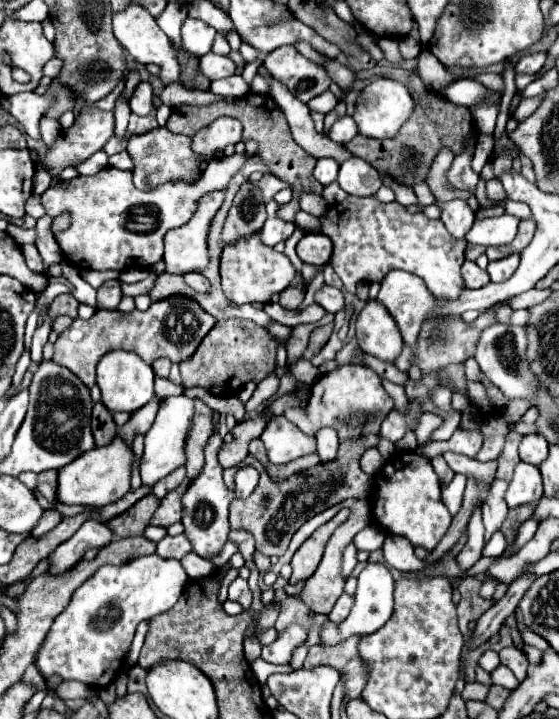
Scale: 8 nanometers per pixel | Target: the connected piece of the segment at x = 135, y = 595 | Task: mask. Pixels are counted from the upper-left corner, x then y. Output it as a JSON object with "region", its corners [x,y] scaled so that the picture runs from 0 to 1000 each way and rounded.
{"region":[[[258,772],[247,777],[236,777],[222,786],[186,786],[179,789],[161,805],[154,805],[129,828],[118,847],[97,861],[68,911],[64,925],[79,944],[93,939],[107,939],[114,947],[147,947],[165,955],[190,955],[204,947],[211,933],[222,925],[222,914],[233,905],[240,878],[250,864],[272,861],[286,853],[297,853],[311,844],[311,839],[326,828],[326,814],[336,805],[333,794],[326,791],[318,777],[290,777],[283,772]]]}

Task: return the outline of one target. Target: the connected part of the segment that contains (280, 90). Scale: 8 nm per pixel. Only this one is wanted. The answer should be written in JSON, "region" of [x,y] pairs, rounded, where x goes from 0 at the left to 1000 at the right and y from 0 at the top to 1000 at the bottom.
{"region":[[[487,113],[487,135],[490,135],[494,146],[504,152],[504,157],[512,160],[526,196],[551,216],[558,216],[565,221],[594,218],[605,227],[633,218],[633,216],[626,216],[626,210],[615,207],[615,202],[605,202],[594,193],[565,185],[562,171],[555,166],[555,152],[540,140],[533,140],[504,115]]]}

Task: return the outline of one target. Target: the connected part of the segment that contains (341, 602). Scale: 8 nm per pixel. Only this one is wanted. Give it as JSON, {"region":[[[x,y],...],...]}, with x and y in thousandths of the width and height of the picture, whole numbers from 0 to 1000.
{"region":[[[612,825],[612,828],[605,830],[597,847],[587,853],[587,861],[597,864],[597,866],[608,866],[612,861],[619,861],[619,855],[623,855],[626,847],[630,847],[630,841],[633,841],[633,828]]]}

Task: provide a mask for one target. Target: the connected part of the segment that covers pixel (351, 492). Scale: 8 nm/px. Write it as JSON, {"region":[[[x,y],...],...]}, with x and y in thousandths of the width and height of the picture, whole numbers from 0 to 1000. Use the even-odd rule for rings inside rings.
{"region":[[[648,605],[640,611],[626,611],[608,616],[608,627],[601,641],[590,644],[572,644],[558,652],[547,652],[540,658],[522,661],[515,669],[508,672],[490,672],[472,650],[454,641],[451,634],[444,633],[433,647],[451,647],[462,658],[465,658],[465,669],[462,677],[451,683],[451,688],[444,694],[419,694],[411,700],[411,733],[415,736],[436,736],[444,741],[454,744],[458,750],[458,766],[472,769],[472,772],[508,772],[508,766],[515,764],[515,755],[522,750],[522,744],[562,716],[569,716],[572,711],[623,694],[623,691],[637,691],[637,694],[655,694],[665,683],[665,663],[658,663],[655,658],[644,655],[644,636],[655,624],[673,622],[680,613],[676,605]],[[479,691],[479,700],[469,702],[469,697]]]}

